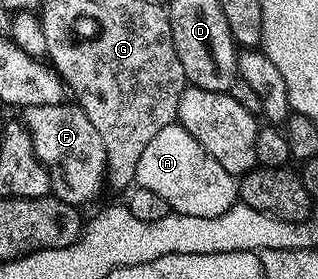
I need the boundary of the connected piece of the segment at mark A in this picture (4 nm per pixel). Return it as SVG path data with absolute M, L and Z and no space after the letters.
M177 122L165 126L165 130L160 130L149 146L145 146L141 162L137 162L135 184L165 198L171 212L189 214L193 218L217 218L232 208L239 195L236 177L231 176L229 170L225 170L225 166L221 166L193 134Z

